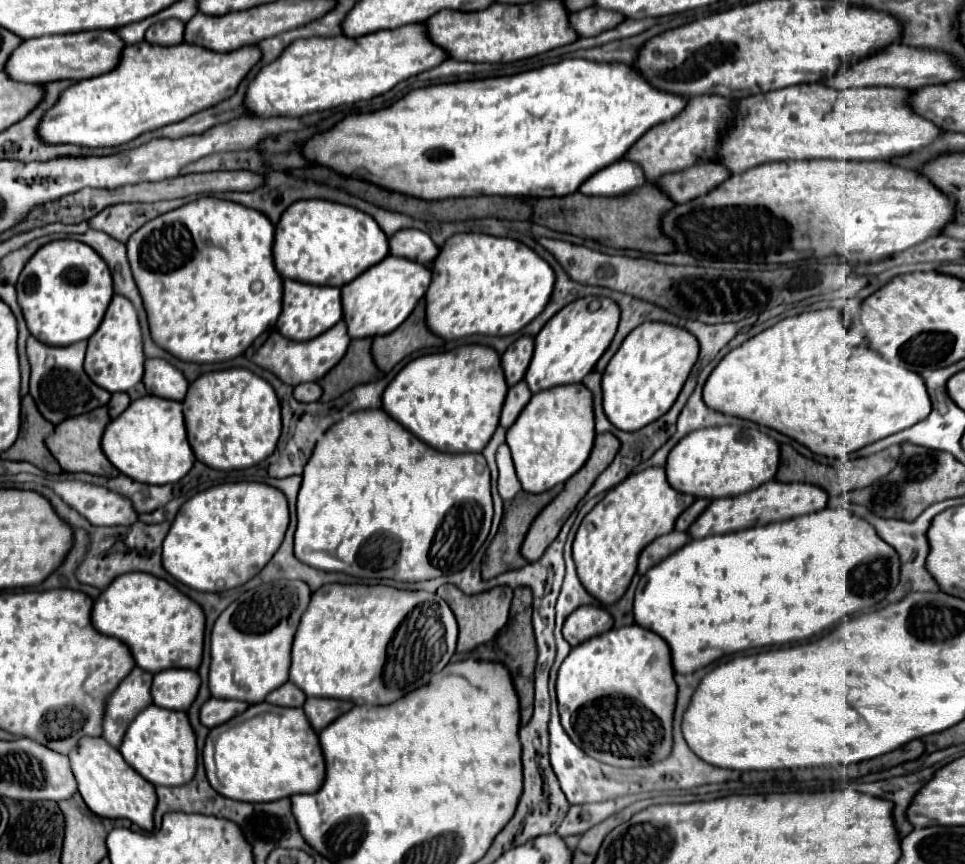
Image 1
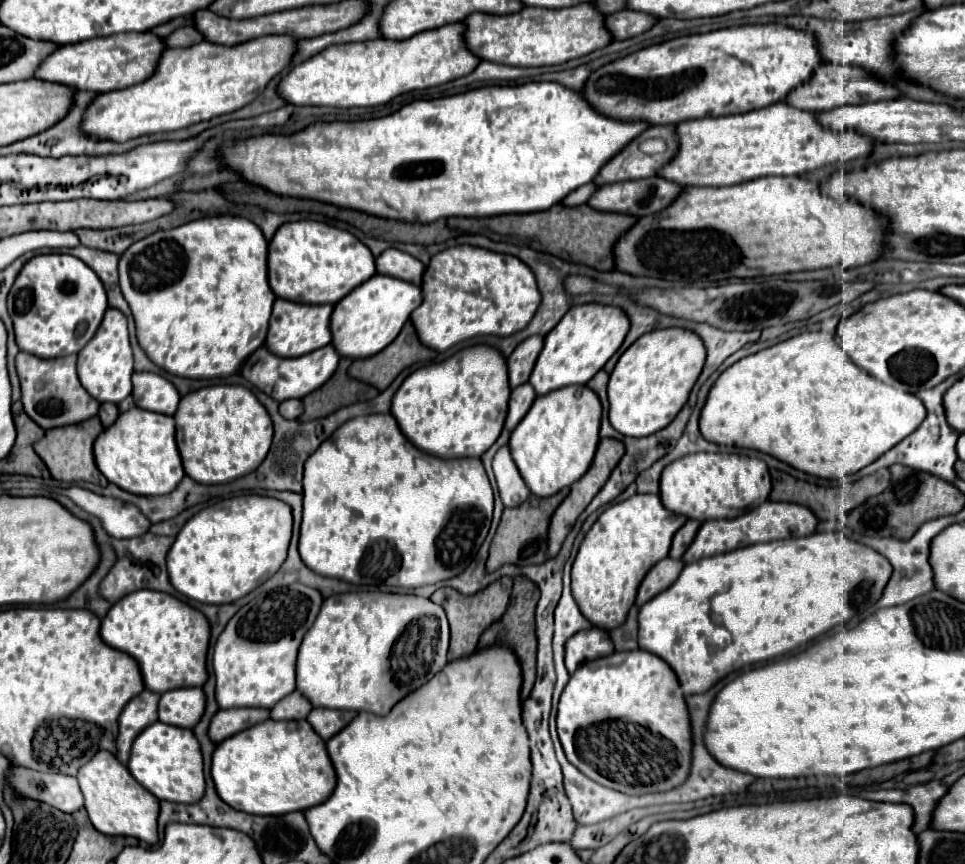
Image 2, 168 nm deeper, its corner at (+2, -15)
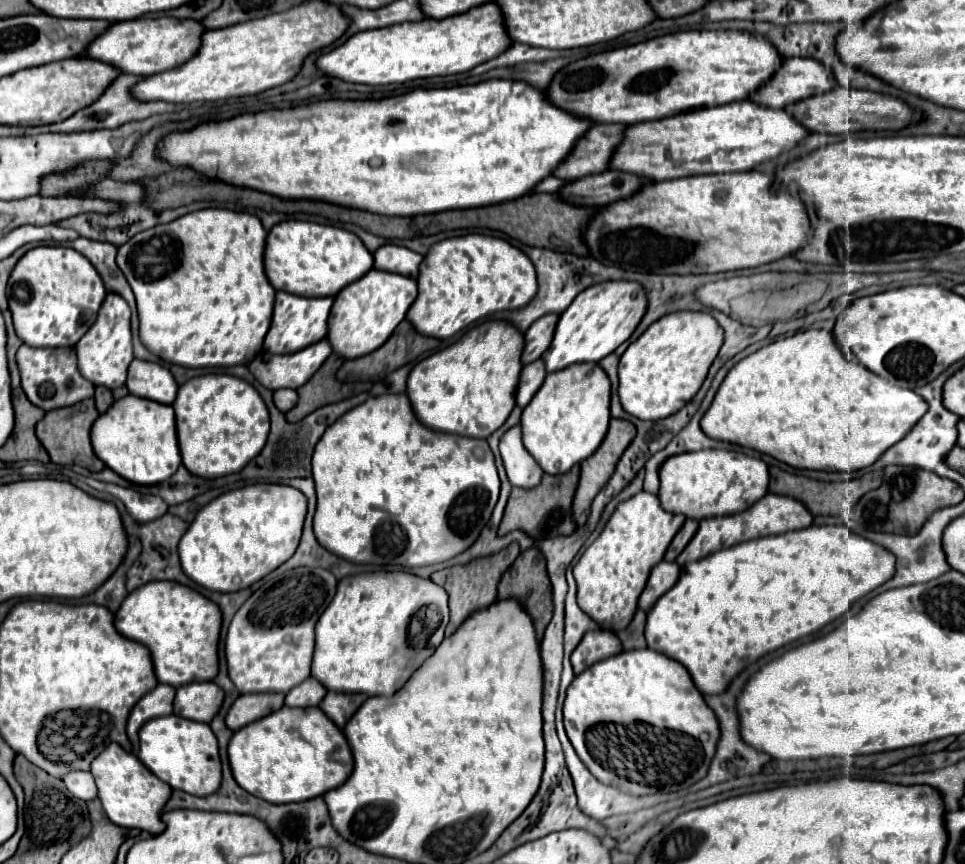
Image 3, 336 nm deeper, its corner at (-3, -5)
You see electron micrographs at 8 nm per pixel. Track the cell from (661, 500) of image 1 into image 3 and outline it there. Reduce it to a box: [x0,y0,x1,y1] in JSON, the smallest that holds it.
[574,492,686,632]

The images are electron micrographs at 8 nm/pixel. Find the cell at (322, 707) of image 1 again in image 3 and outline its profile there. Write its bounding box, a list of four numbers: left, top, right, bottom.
[320,692,366,728]

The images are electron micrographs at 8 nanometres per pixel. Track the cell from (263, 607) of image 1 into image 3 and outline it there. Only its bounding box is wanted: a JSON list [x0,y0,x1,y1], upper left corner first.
[226,566,338,694]

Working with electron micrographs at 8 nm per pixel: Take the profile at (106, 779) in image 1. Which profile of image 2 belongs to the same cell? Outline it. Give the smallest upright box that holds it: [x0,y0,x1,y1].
[77,750,159,844]

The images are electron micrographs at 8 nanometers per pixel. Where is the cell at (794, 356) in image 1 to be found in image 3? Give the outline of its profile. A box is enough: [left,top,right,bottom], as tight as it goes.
[702,330,926,472]

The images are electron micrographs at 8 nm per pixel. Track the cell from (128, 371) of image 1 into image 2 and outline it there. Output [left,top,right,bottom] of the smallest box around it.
[77,308,133,404]

